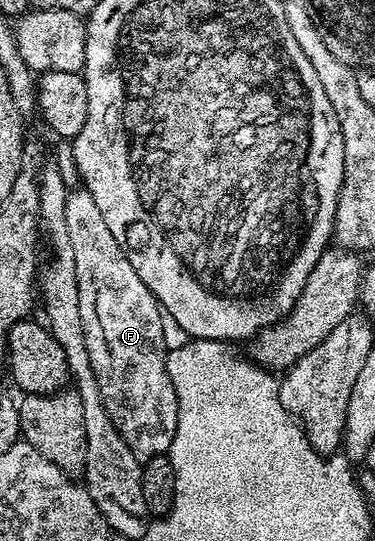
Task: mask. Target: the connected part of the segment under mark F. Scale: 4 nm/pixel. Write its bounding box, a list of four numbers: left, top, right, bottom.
[66,189,178,461]

